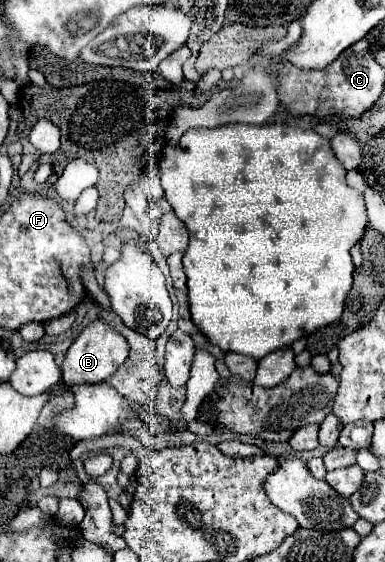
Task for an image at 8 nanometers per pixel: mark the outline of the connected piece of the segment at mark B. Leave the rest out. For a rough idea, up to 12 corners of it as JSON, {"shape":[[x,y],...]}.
{"shape":[[100,319],[70,345],[68,385],[104,383],[126,361],[128,341]]}

